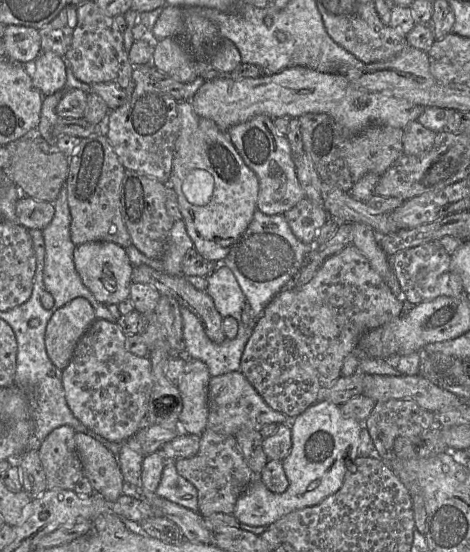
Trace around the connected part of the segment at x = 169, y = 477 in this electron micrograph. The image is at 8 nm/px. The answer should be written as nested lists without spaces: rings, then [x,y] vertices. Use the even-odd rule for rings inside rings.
[[[165,460],[156,495],[173,503],[198,512],[197,490],[194,485],[178,474],[176,460]]]

